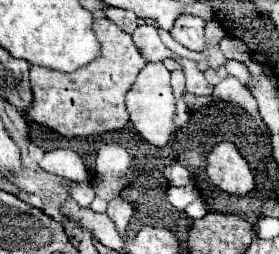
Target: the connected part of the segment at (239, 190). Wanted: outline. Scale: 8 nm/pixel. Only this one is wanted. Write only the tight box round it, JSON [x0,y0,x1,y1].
[206,140,255,196]

